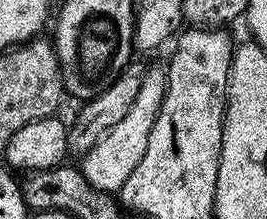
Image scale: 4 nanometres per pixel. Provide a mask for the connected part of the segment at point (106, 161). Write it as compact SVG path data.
M164 68L153 69L144 74L141 90L131 111L123 117L120 123L107 134L90 153L84 154L83 163L79 168L92 185L101 192L116 194L127 183L127 179L139 167L143 155L147 151L147 143L151 139L151 127L155 127L155 119L161 110L165 98L167 73Z

